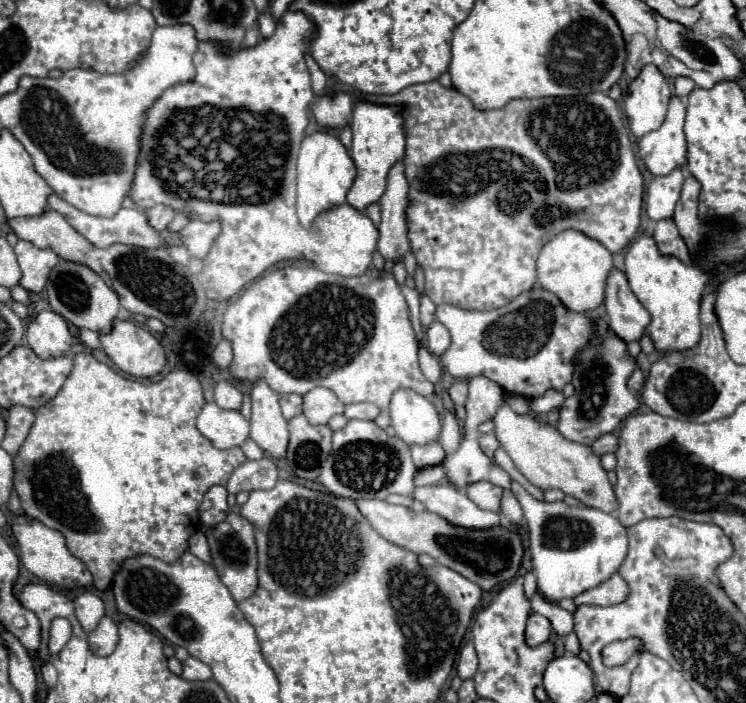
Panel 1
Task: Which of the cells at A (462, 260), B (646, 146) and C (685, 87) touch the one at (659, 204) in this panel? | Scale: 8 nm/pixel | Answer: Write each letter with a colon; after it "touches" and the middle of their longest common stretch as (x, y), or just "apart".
A: touches (643, 197)
B: touches (668, 173)
C: apart

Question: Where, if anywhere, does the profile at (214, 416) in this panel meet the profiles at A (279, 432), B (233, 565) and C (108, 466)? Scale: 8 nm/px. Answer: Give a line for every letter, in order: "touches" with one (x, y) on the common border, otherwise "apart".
A: touches (251, 414)
B: apart
C: touches (207, 438)

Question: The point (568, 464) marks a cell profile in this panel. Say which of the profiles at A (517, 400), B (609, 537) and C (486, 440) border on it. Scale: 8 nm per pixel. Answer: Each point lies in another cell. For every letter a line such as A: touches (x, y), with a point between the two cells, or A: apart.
A: touches (514, 411)
B: touches (597, 508)
C: touches (497, 438)

